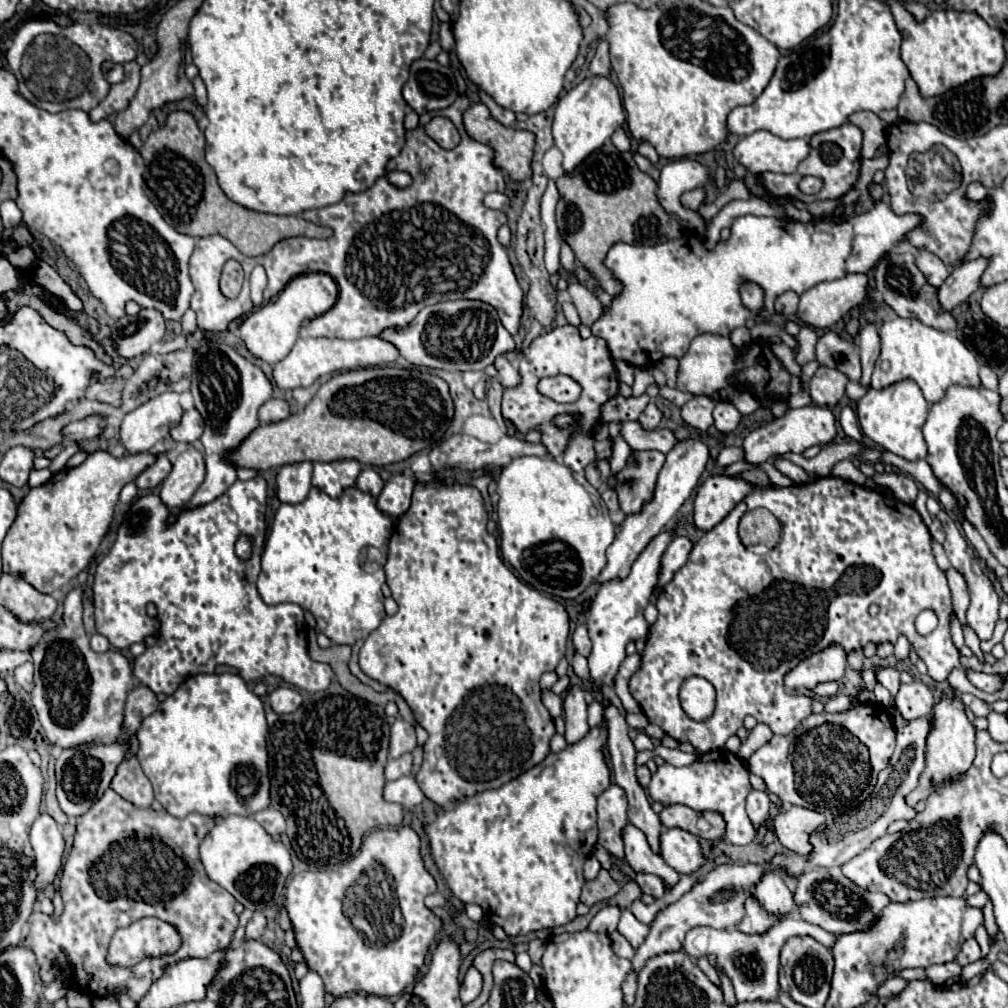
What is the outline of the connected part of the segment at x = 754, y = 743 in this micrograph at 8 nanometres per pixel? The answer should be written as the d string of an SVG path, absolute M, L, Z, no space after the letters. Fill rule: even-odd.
M756 724L756 728L748 734L748 738L742 742L742 748L736 752L736 756L742 761L748 761L750 754L756 752L760 746L764 746L774 734L766 724Z

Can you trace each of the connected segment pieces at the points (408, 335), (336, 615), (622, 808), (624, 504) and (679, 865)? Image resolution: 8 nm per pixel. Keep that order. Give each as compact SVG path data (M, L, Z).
M454 300L440 302L422 312L408 324L408 328L390 328L380 334L390 340L398 352L416 366L440 368L450 372L460 370L484 370L506 352L514 352L516 344L512 334L498 320L496 310L490 304L478 300Z
M354 486L346 488L340 498L330 498L320 488L312 488L304 502L282 504L274 516L262 554L262 572L256 582L262 600L266 604L294 602L302 606L312 612L316 626L336 644L354 644L356 640L364 640L386 616L380 586L386 582L384 564L392 526L394 522L376 508L376 500Z
M612 784L598 798L598 844L620 862L624 860L622 830L626 824L626 794L618 784Z
M656 450L632 452L626 466L606 478L606 486L616 492L624 516L642 512L644 504L652 500L664 458L666 456Z
M668 828L660 834L662 858L680 874L692 874L704 864L698 838L682 828Z

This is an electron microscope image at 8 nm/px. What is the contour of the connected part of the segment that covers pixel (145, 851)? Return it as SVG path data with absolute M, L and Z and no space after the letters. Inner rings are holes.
M106 790L104 796L82 816L76 818L76 834L72 852L64 864L60 894L64 900L64 912L58 920L34 910L28 920L28 930L22 944L36 954L40 978L48 986L54 980L72 980L72 986L86 990L94 996L122 996L128 994L134 1002L140 1002L152 982L162 978L168 966L174 966L186 958L208 958L216 950L224 950L238 928L238 916L234 914L234 896L220 884L210 880L198 858L198 846L206 832L214 826L214 818L202 814L188 814L184 818L170 816L166 810L138 808L124 800L114 790ZM144 916L156 916L178 928L182 934L182 948L174 956L146 958L134 968L110 968L106 964L106 952L112 934Z

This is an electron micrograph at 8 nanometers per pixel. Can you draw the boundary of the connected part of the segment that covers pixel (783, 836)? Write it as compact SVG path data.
M792 806L780 812L772 822L782 846L800 856L808 856L814 850L810 834L818 832L824 826L824 814Z

